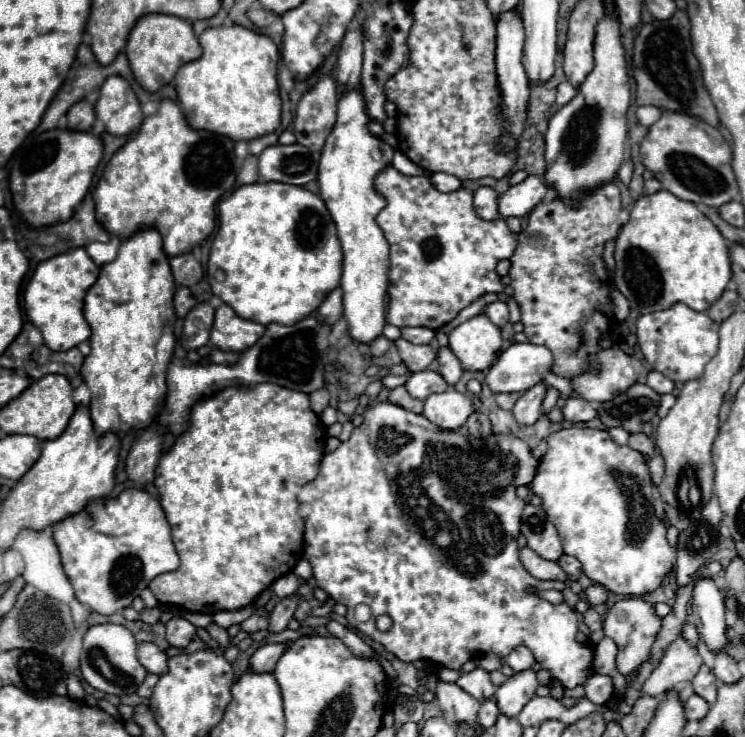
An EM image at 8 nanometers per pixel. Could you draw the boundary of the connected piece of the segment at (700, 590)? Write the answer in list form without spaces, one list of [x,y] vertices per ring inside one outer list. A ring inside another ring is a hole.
[[[700,577],[694,583],[692,591],[692,619],[696,623],[700,639],[706,643],[708,651],[720,653],[724,651],[728,639],[726,639],[726,601],[722,591],[714,585],[712,579]]]

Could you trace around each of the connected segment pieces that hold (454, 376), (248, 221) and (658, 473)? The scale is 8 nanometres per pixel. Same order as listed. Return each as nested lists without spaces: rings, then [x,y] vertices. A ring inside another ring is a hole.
[[[448,347],[438,349],[438,363],[440,363],[440,375],[446,379],[448,385],[456,385],[462,377],[462,365],[458,357]]]
[[[252,183],[238,187],[218,203],[218,233],[208,259],[208,281],[212,293],[230,305],[238,317],[258,321],[260,325],[294,325],[320,307],[326,295],[338,287],[342,271],[342,249],[336,237],[334,221],[324,201],[298,185]]]
[[[654,455],[652,459],[648,459],[648,471],[652,475],[654,485],[660,485],[660,481],[664,477],[664,461],[662,461],[660,455]]]

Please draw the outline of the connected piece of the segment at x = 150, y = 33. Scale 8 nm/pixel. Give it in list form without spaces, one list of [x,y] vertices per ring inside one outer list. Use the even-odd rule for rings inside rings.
[[[150,13],[150,15],[140,17],[136,21],[134,29],[130,31],[128,43],[126,43],[126,55],[128,55],[136,81],[146,91],[158,91],[162,85],[166,85],[174,79],[176,71],[184,63],[198,59],[202,55],[202,47],[198,43],[196,33],[192,31],[190,21],[174,17],[174,15]]]

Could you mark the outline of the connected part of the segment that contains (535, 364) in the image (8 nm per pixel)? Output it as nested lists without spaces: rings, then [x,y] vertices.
[[[512,343],[486,375],[492,393],[524,393],[544,379],[552,367],[552,353],[542,345]]]

